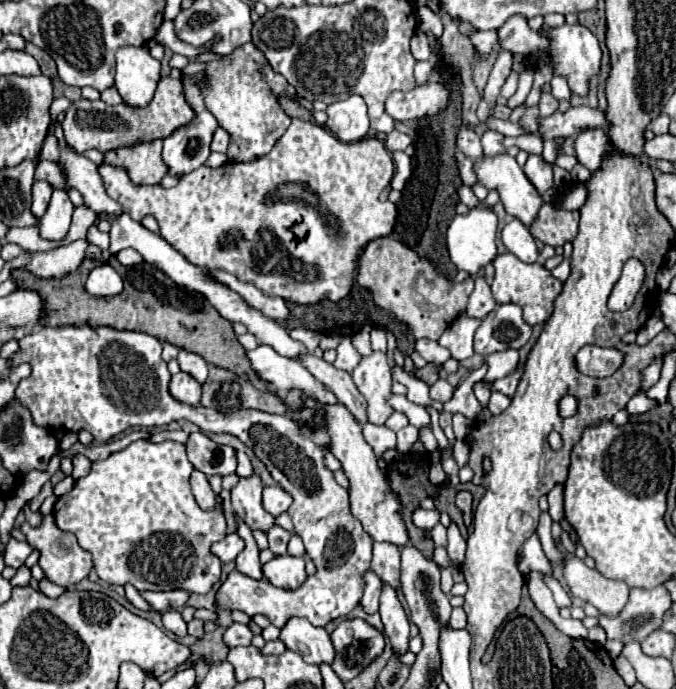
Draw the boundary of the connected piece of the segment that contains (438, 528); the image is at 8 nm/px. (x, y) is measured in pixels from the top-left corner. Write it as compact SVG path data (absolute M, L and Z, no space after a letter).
M437 522L433 528L431 528L431 538L435 542L435 546L445 546L447 544L447 530L441 522Z

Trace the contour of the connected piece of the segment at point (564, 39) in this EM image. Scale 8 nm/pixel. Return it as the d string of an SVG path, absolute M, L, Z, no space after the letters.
M563 24L559 28L553 28L549 34L543 34L549 40L549 56L547 56L547 64L551 64L551 56L555 58L557 66L555 66L555 74L561 74L569 80L569 86L575 94L585 96L587 94L587 84L589 84L589 76L597 74L599 70L599 62L601 62L601 48L597 38L581 24L569 26Z

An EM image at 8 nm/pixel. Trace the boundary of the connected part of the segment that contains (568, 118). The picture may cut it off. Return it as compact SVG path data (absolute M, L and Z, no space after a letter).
M579 106L579 108L569 108L565 114L561 114L559 110L547 118L537 118L537 126L539 126L539 136L545 144L545 152L543 158L553 166L553 160L557 156L557 140L565 138L565 136L575 136L577 132L585 130L585 128L607 128L607 120L605 120L605 112L599 112L597 108L587 108L587 106Z

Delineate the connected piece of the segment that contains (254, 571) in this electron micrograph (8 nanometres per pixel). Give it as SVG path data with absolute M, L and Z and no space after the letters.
M235 516L235 522L237 522L237 534L243 536L243 540L245 540L245 548L243 548L243 552L235 560L237 562L237 570L241 574L245 574L245 576L261 580L263 572L261 572L259 548L257 548L257 542L253 538L253 530L247 528L247 524L243 524L243 520L239 520L239 516Z

